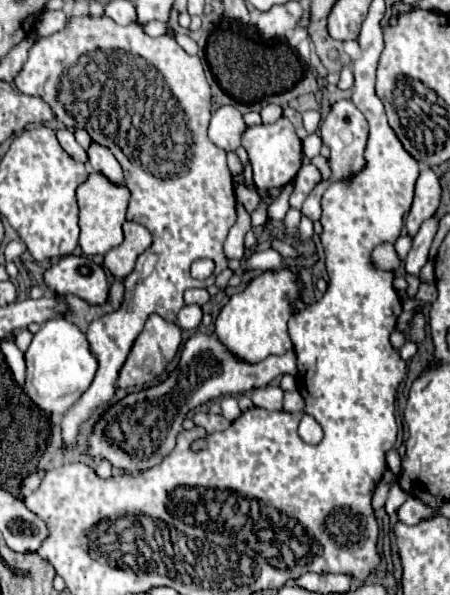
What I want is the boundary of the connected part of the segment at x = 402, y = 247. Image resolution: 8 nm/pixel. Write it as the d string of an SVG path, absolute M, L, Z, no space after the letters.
M404 232L398 240L396 240L396 244L394 244L394 248L396 248L396 252L398 252L398 256L404 260L406 258L406 254L410 252L410 246L412 246L412 238Z

